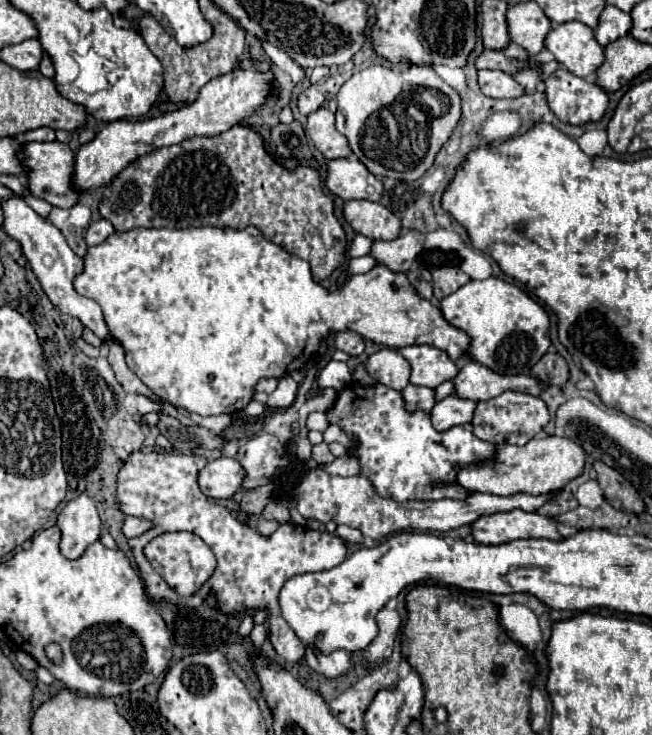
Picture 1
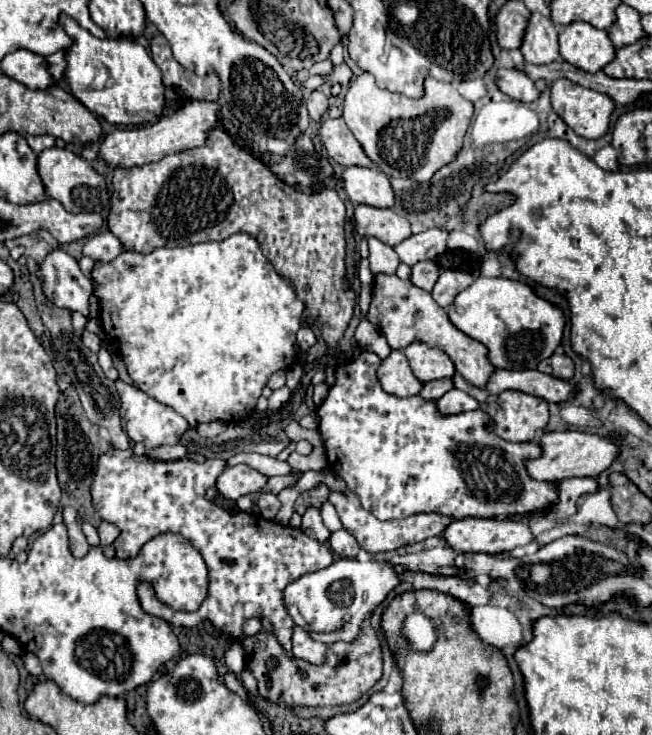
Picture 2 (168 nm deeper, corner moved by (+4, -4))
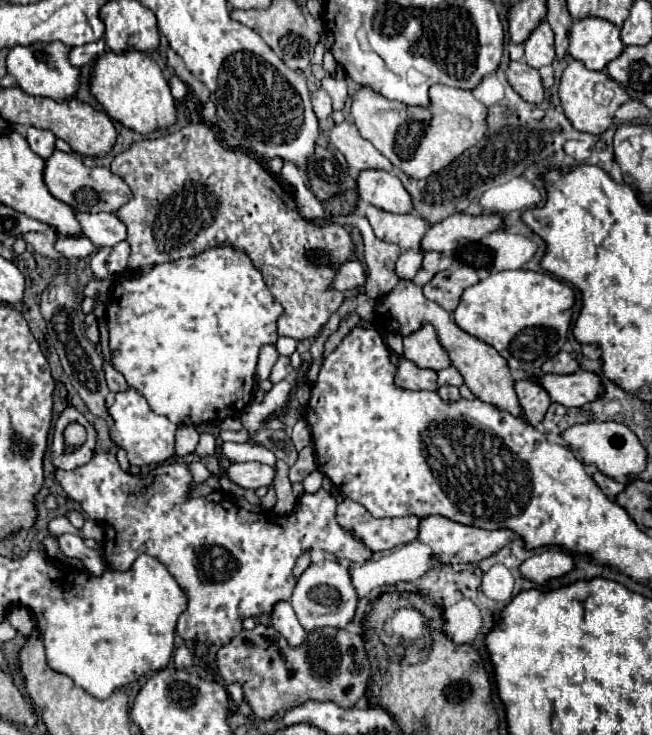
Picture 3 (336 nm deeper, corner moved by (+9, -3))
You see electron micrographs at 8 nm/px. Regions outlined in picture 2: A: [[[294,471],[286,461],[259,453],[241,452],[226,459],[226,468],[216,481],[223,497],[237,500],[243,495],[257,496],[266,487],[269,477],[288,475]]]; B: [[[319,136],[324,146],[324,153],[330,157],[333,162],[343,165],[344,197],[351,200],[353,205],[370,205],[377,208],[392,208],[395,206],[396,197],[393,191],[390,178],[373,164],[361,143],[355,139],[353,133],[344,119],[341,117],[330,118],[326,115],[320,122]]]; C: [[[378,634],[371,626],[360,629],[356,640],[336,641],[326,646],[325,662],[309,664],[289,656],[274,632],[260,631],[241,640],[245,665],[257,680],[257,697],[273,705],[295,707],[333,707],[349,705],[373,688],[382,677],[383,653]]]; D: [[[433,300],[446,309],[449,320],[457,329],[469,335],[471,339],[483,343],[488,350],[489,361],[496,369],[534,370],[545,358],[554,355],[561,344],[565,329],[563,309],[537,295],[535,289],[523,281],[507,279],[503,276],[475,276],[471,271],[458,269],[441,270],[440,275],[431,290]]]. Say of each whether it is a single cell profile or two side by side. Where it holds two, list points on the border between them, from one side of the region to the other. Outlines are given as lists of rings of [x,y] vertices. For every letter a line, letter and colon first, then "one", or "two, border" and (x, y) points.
A: two, border (226, 466), (246, 463), (262, 472), (267, 478)
B: two, border (345, 168), (354, 165), (377, 168)
C: one
D: two, border (475, 276), (472, 282), (452, 301), (446, 310)

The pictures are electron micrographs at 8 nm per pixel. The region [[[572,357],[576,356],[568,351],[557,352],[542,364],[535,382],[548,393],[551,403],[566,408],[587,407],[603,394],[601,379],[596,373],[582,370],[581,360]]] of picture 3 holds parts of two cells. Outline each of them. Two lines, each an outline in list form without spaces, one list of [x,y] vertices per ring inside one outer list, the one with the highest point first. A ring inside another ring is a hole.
[[[559,351],[552,356],[550,360],[546,360],[541,367],[541,373],[543,374],[574,374],[574,372],[581,369],[580,367],[583,365],[581,360],[574,360],[574,354],[565,351]]]
[[[582,369],[566,375],[539,373],[535,375],[535,382],[548,393],[551,403],[566,408],[587,407],[603,394],[598,375]]]

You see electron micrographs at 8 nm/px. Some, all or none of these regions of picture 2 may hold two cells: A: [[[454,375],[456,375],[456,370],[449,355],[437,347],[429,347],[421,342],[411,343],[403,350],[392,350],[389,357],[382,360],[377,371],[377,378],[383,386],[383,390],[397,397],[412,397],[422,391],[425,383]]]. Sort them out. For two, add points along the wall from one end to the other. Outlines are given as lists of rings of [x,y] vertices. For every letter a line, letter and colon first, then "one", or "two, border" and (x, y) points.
A: two, border (402, 350), (412, 373), (424, 383)

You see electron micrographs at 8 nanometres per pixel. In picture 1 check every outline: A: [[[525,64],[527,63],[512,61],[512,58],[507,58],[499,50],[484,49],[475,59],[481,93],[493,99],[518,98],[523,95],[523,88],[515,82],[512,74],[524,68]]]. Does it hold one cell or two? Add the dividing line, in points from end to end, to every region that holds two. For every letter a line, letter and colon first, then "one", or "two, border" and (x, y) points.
A: two, border (479, 70), (482, 68), (497, 69), (511, 74)

